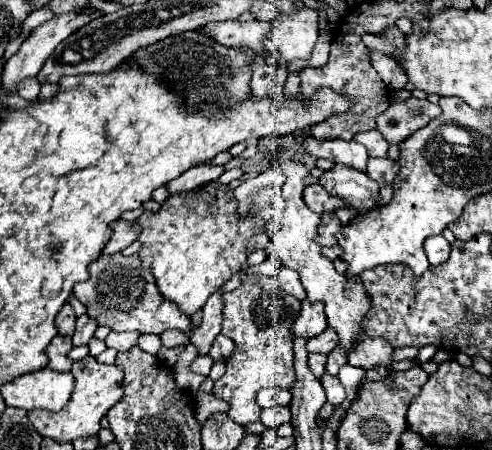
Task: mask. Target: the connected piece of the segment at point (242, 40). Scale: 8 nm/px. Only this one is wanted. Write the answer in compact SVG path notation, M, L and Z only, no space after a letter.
M228 21L228 23L212 23L212 25L204 25L204 29L200 29L200 33L212 37L214 41L220 41L220 45L226 47L250 47L252 51L262 51L262 45L266 41L266 33L268 33L270 25L268 21L248 21L248 23L240 23L240 21Z

